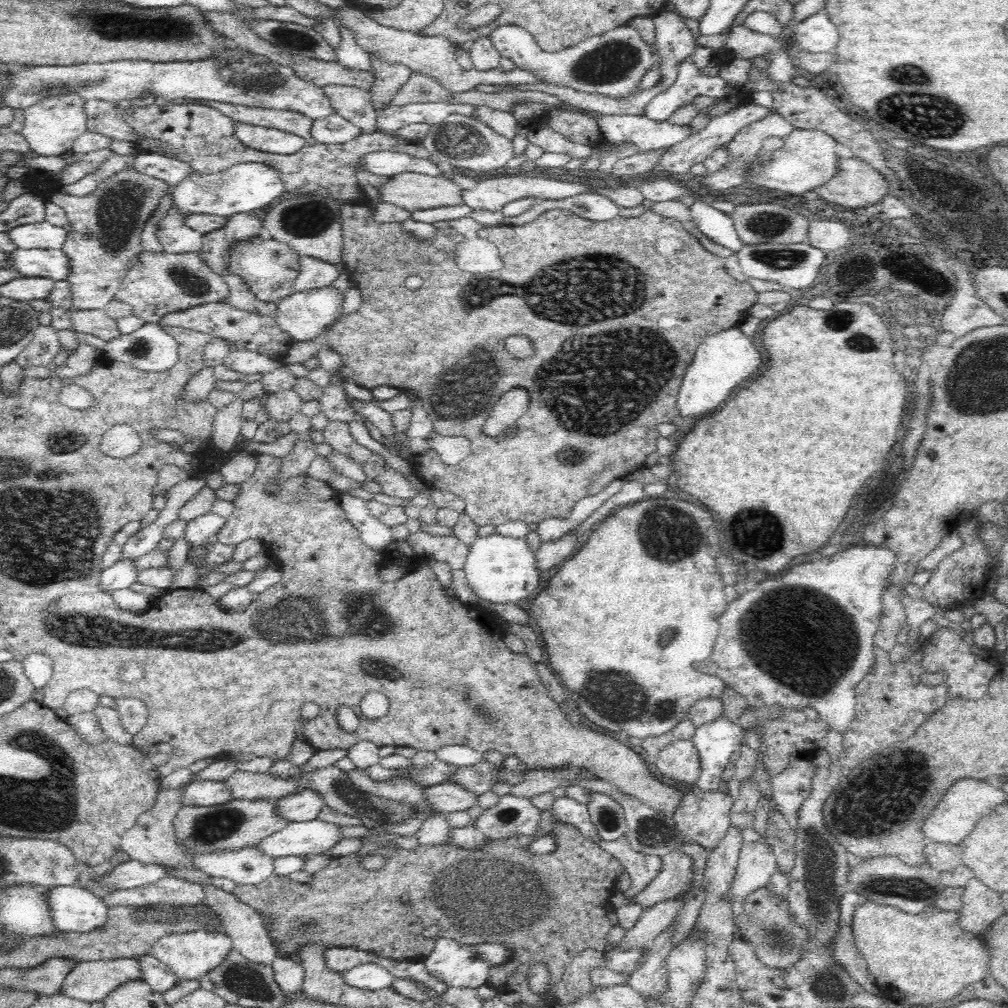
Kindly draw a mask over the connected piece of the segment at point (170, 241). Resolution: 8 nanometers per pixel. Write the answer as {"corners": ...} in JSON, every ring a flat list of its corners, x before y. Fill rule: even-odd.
{"corners":[[175,204,161,219,156,235,163,249,170,254,198,253,203,244,203,234,184,223,184,216,177,212]]}

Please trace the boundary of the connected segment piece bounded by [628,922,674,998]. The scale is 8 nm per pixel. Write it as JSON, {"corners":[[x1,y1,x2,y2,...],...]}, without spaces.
{"corners":[[672,922,654,938,652,946,645,951,648,955,646,962,632,972,628,984,645,998,668,992,668,971,665,962,673,948]]}

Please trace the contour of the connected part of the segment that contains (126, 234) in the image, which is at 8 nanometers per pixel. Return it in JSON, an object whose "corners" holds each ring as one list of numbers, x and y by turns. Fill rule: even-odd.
{"corners":[[134,164,104,179,95,191,83,196,56,193,50,202,66,211,68,231,62,251,71,260,68,282,72,289,72,307,80,310,105,308,120,291,122,282,142,253,140,234,156,212,170,185,156,177,136,171]]}

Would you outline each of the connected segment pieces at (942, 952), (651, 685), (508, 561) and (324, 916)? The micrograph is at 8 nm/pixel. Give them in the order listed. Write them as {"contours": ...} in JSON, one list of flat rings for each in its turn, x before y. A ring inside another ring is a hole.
{"contours":[[[874,904,858,905,851,924,853,937,868,970,876,979,884,995,904,1005,928,1006,932,1002,944,1002,958,996,968,985,984,980,989,974,991,954,980,936,965,931,959,925,958,911,940,910,937,906,926,906,920,914,904,914,892,906]],[[663,495,620,507,604,522,595,526,587,534,587,540,572,560,560,566,556,576,548,582,548,588,544,592,540,591,533,600,529,615,540,626,552,670,556,672,560,682,568,688,570,698,576,700,576,706,582,710,584,716,588,716,588,720,602,726,605,730,627,732,633,738,646,739,648,736,661,736,688,717,687,714,696,701,708,697,721,698,723,690,727,687,720,676,704,673,696,669,696,664,694,664,694,662,703,663,712,654,719,633,720,615,724,614,730,603,724,592,724,581,716,566,716,557,720,550,716,522,712,520,710,512,706,512,704,508,684,502,684,500,666,498,666,495]],[[494,534,479,537,469,545,463,570,468,584,480,599,491,603,514,603,528,598,539,588,539,570,536,568,535,552,528,547,526,538,511,538]],[[550,809,541,814,534,834,488,839,481,849,466,849,452,844,419,844,414,850,398,847,388,849,364,837,357,852,332,858,328,866,316,872,312,882,308,884,273,875,258,885,238,885,232,893,260,913,264,928,280,955,297,952,310,943,322,943,327,947,374,951,376,954,397,960,414,960,418,956,428,956,438,938,453,938,468,946,499,942,514,948,518,952,518,958,510,958,510,962,516,964,493,965,488,973,487,985,497,992,519,993,523,1003,536,1005,543,996,536,995,529,989,529,980,524,982,524,976,535,964,522,962,546,963,551,974,548,989,553,989,579,952,586,948,606,950,606,937,611,931,611,922,607,914,614,908,619,896,614,889,614,883,621,877,626,877,625,867,614,855,587,840,576,825,556,820,554,812],[546,834,555,840,556,848,552,852,532,855,530,851,526,851,526,846,532,844,532,840],[371,854,380,854,386,858,386,866,382,871,360,869,361,860],[404,896,409,898,406,903,402,901],[428,926,439,928,437,935,431,939,422,935,422,931]]]}

